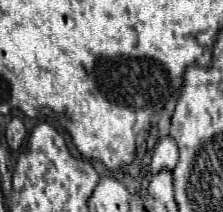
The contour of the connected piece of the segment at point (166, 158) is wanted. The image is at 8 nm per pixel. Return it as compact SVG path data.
M165 136L159 142L157 150L153 152L153 158L151 158L151 174L155 176L155 174L159 174L163 170L173 170L175 164L177 164L177 156L179 154L177 154L175 142L169 136Z

